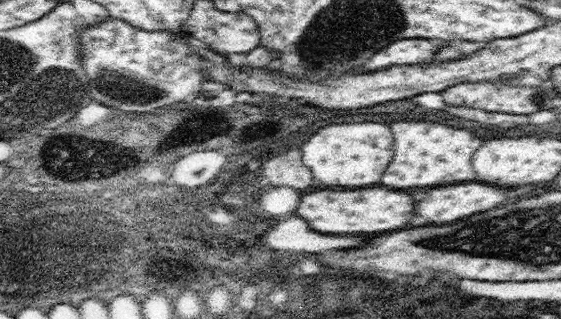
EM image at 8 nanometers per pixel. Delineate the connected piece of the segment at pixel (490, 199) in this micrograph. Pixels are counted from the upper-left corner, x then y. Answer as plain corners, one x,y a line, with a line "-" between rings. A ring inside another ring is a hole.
481,182
431,188
423,200
415,204
415,216
423,216
427,222
433,220
435,224
455,222
475,212
495,208
505,200
505,192
505,188
491,188

